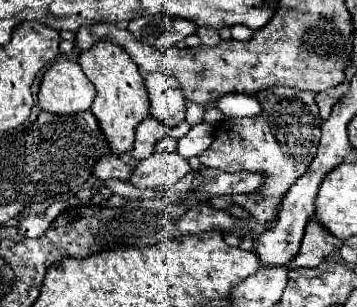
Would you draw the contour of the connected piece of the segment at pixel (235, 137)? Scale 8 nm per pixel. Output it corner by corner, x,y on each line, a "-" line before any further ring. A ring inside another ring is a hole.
272,86
256,96
258,102
262,102
262,114
258,114
258,118
226,118
218,122
214,142
198,158
204,166
222,172
250,170
266,174
266,186
262,186
262,190
234,200
256,216
260,224
266,224
276,218
284,194
310,166
320,142
320,126
324,120
318,114
314,94
306,90

